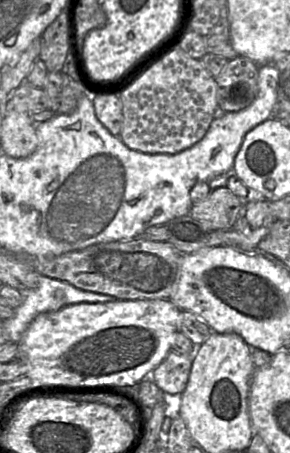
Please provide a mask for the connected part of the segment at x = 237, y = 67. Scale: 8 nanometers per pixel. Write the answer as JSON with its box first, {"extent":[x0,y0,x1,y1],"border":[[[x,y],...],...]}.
{"extent":[215,56,259,112],"border":[[[237,56],[227,62],[223,71],[215,77],[217,103],[225,112],[237,112],[249,107],[258,95],[259,66],[246,57]]]}

